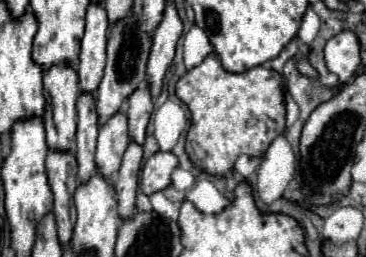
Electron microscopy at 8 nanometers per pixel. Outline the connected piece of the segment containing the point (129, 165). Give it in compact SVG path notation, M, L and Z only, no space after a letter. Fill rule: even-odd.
M130 140L124 156L122 156L122 166L114 174L114 188L116 188L116 200L118 200L118 212L120 218L128 218L130 214L136 212L136 188L138 188L138 172L140 172L140 162L142 162L142 146Z

